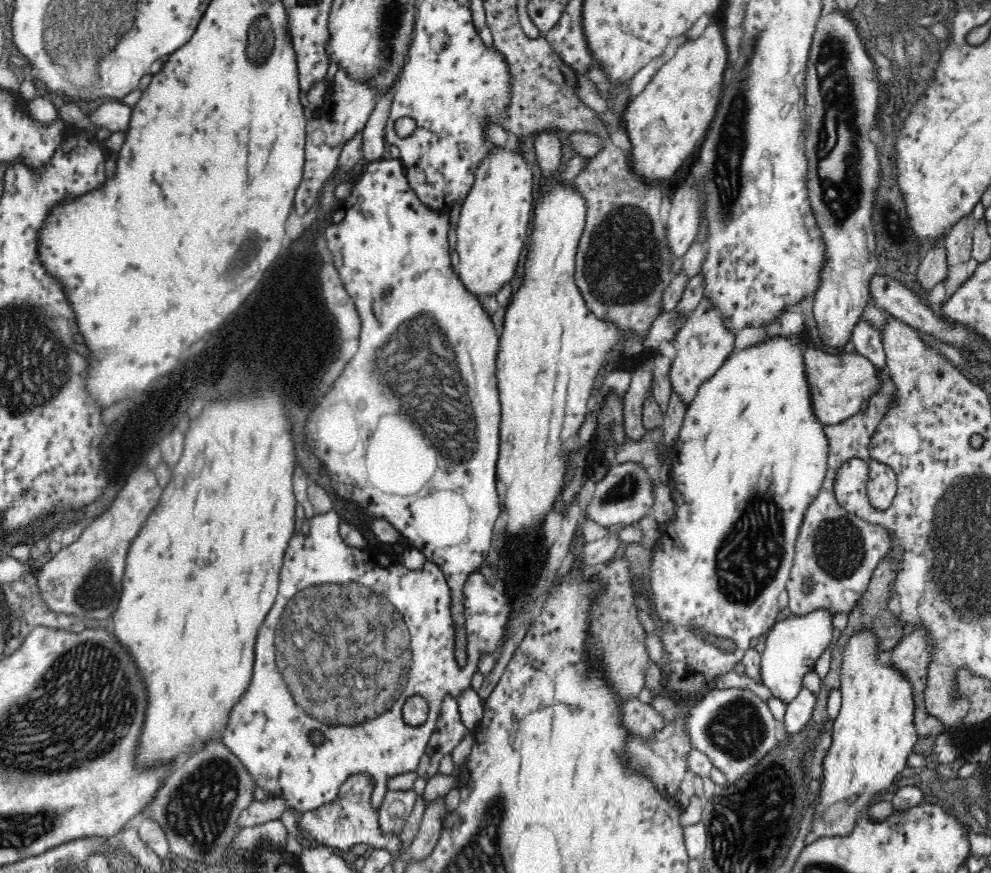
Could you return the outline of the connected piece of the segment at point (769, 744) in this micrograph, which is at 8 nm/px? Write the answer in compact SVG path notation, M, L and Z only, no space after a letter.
M713 688L694 705L690 716L686 718L686 727L693 748L711 758L713 766L725 775L727 783L738 781L778 743L777 720L770 712L767 702L748 688Z

